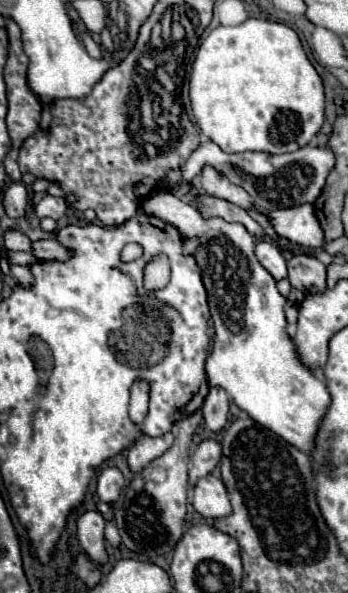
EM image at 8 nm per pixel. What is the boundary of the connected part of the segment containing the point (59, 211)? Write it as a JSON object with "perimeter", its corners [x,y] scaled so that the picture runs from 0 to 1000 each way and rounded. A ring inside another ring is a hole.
{"perimeter":[[[132,327],[109,344],[103,344],[103,361],[109,368],[126,368],[126,364],[144,364],[155,371],[178,368],[190,358],[190,337],[184,334],[161,334],[161,331],[144,331]]]}

